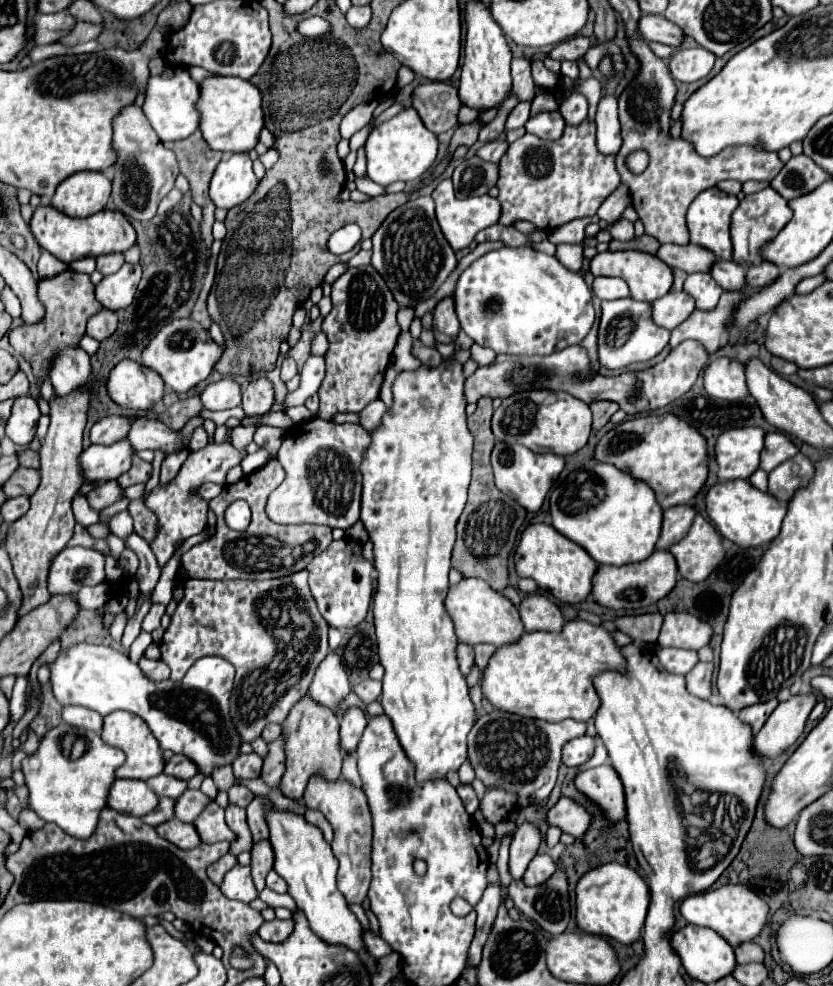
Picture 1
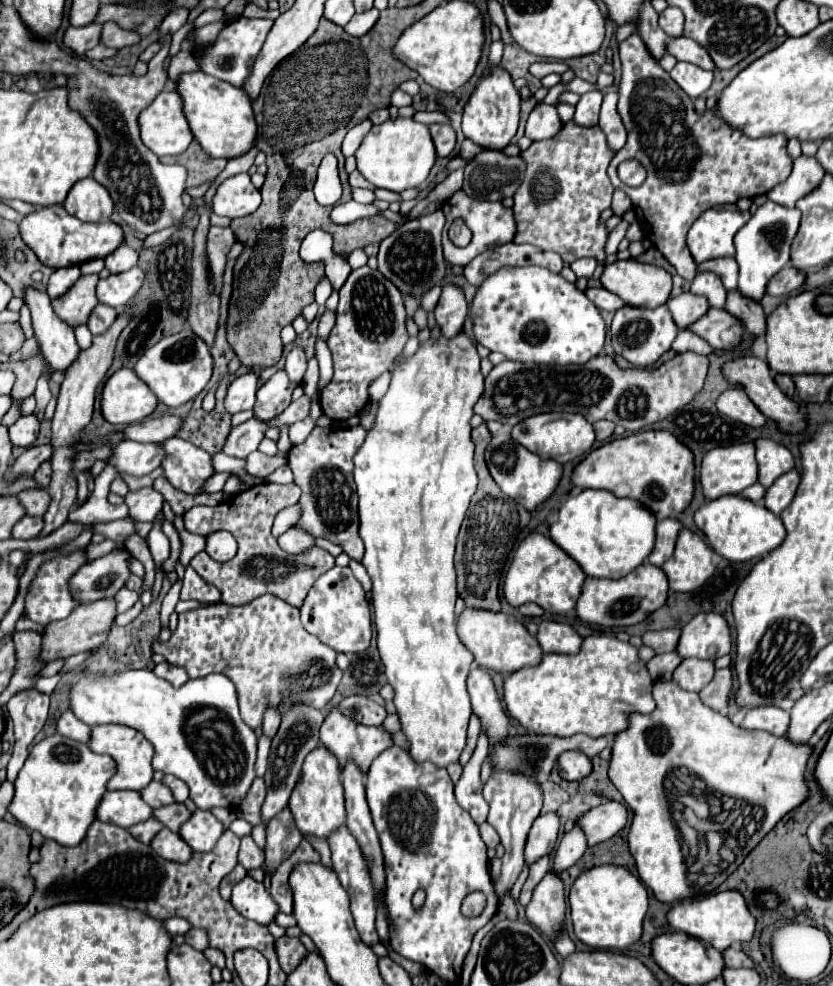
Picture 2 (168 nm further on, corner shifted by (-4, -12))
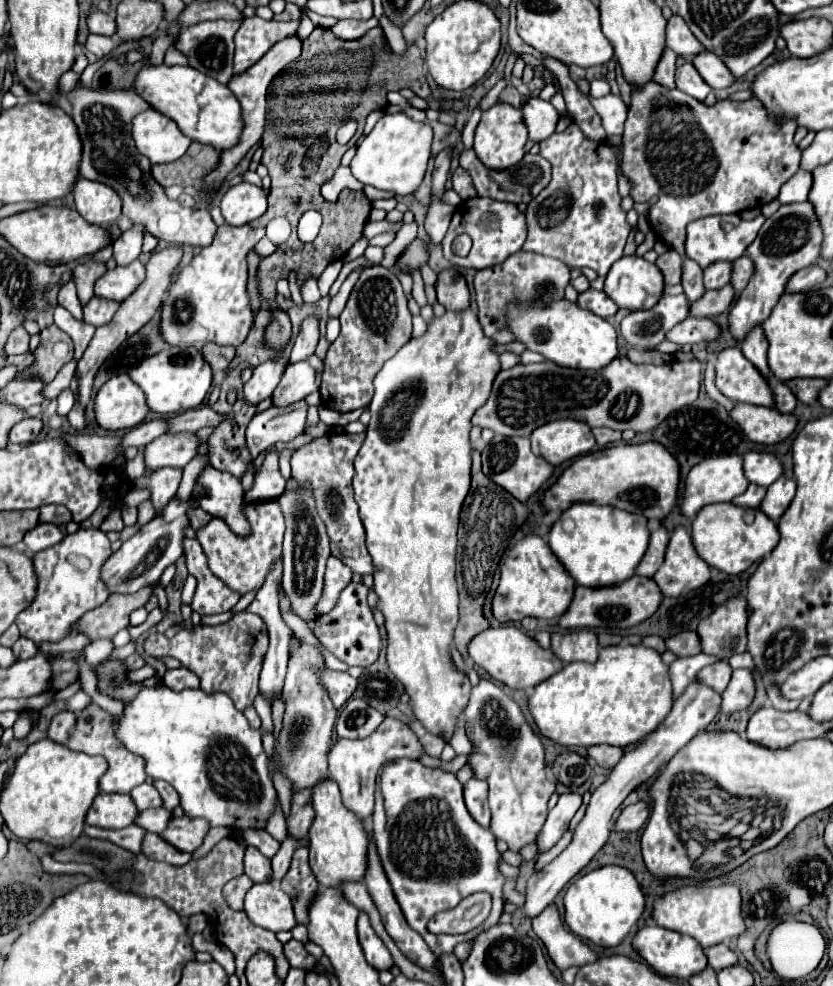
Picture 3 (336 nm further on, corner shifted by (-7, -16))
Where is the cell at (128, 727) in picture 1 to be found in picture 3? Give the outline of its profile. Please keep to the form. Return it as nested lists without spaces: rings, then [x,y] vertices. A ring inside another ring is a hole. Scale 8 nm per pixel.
[[[94,704],[88,706],[88,708],[84,708],[80,714],[76,714],[76,726],[70,732],[70,738],[68,738],[66,746],[70,750],[80,750],[80,752],[86,752],[86,754],[104,756],[106,762],[108,762],[108,770],[100,778],[100,790],[102,792],[120,792],[120,794],[126,794],[126,792],[130,792],[132,788],[140,786],[146,780],[144,760],[140,756],[132,756],[132,752],[128,752],[128,748],[114,736],[112,720],[108,720],[108,718],[104,720],[104,718],[98,718],[98,716],[108,716],[108,714],[104,710],[100,710],[98,706],[94,706]],[[98,722],[104,728],[102,734],[98,732]]]

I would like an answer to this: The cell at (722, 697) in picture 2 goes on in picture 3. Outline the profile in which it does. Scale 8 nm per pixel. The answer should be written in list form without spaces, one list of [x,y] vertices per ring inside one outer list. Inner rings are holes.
[[[734,670],[728,688],[722,692],[722,712],[732,714],[738,710],[746,710],[756,692],[756,682],[750,670]]]

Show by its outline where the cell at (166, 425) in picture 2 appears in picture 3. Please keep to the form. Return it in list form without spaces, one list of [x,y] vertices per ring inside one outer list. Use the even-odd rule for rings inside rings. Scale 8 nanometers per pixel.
[[[202,406],[202,408],[176,414],[168,422],[172,424],[170,432],[198,432],[204,426],[218,426],[222,420],[228,420],[228,416],[234,416],[234,414],[232,412],[218,414],[210,406]]]

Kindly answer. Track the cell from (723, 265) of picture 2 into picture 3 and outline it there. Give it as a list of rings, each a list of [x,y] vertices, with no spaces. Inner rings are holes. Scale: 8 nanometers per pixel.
[[[746,254],[740,256],[740,260],[734,262],[734,272],[732,272],[732,280],[730,280],[730,284],[734,286],[734,290],[738,294],[746,288],[748,280],[752,278],[752,274],[754,274],[754,262],[752,262],[752,258],[746,256]]]

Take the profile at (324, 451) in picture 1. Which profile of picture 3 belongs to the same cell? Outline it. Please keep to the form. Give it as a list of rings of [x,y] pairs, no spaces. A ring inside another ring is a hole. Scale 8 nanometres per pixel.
[[[326,434],[292,454],[292,478],[298,482],[302,480],[312,482],[312,488],[316,492],[316,508],[328,528],[332,556],[342,560],[352,572],[360,576],[376,572],[372,558],[366,550],[366,532],[360,522],[352,492],[352,476],[354,476],[352,462],[362,446],[362,440],[364,434]]]

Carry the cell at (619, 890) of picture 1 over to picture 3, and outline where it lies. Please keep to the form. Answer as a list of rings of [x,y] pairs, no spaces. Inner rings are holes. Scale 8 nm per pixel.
[[[602,866],[578,878],[564,894],[564,922],[568,928],[596,946],[618,946],[636,926],[644,912],[644,894],[630,870],[622,866]]]

